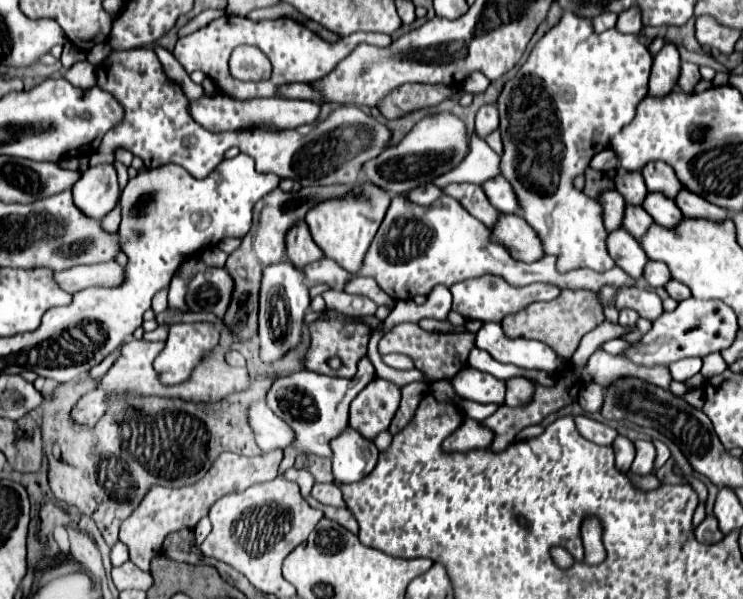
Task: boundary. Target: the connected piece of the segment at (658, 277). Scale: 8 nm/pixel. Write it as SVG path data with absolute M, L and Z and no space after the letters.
M647 261L647 269L643 269L643 283L651 287L663 287L671 279L671 273L665 263Z

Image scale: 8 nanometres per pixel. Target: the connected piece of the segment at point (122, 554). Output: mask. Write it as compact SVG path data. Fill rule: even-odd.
M117 541L117 543L111 547L111 565L113 565L113 567L123 565L127 559L129 559L127 547L125 547L121 541Z

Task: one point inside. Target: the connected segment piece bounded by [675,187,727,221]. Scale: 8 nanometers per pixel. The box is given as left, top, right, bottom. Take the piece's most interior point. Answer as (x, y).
(691, 205)

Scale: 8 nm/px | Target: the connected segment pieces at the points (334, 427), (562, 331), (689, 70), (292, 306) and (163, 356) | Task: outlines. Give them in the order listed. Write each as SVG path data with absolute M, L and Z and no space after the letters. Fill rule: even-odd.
M365 357L361 361L361 373L353 379L327 377L311 371L277 375L273 379L271 389L267 391L267 407L271 407L273 413L281 417L295 433L295 445L289 445L285 449L285 459L281 463L279 473L283 473L287 467L293 467L297 455L303 455L303 453L331 457L329 441L349 425L349 403L373 379L373 375L375 375L375 369L371 361Z
M565 289L561 291L561 295L549 303L533 303L529 305L527 309L523 309L521 313L517 315L509 315L503 319L503 333L509 337L509 339L517 339L517 337L523 337L523 339L535 339L535 341L541 341L545 345L549 345L561 359L569 361L573 351L577 349L575 343L579 345L579 339L571 339L573 335L569 333L579 333L579 331L573 331L573 329L567 329L567 327L573 327L573 325L565 325L565 323L573 323L573 313L579 313L579 307L577 309L563 309L563 303L579 303L579 305L593 305L595 301L595 293L593 291L571 291L571 289Z
M683 63L681 65L681 77L679 77L679 87L683 89L683 93L691 95L693 87L699 83L701 75L699 75L699 67L695 63Z
M281 261L279 265L267 265L263 269L263 281L259 289L259 343L261 343L261 359L271 363L285 355L291 347L299 343L303 315L309 307L309 289L303 285L303 271L295 269L291 261Z
M177 323L171 327L169 337L165 341L165 349L155 359L155 369L161 373L161 381L165 385L177 385L185 381L193 367L201 361L205 351L211 351L219 343L219 331L213 323Z

